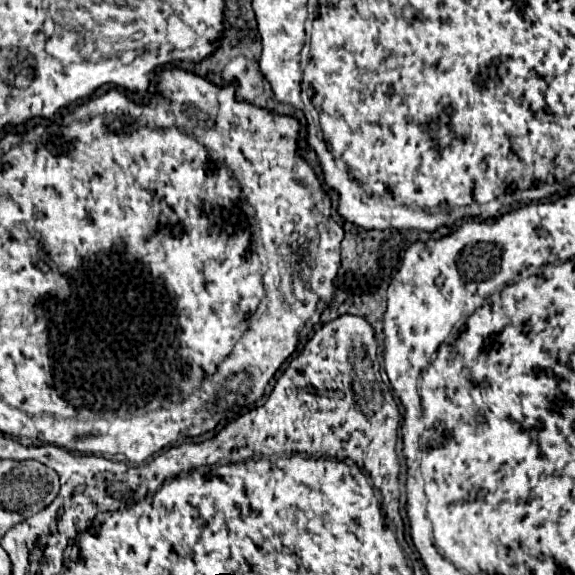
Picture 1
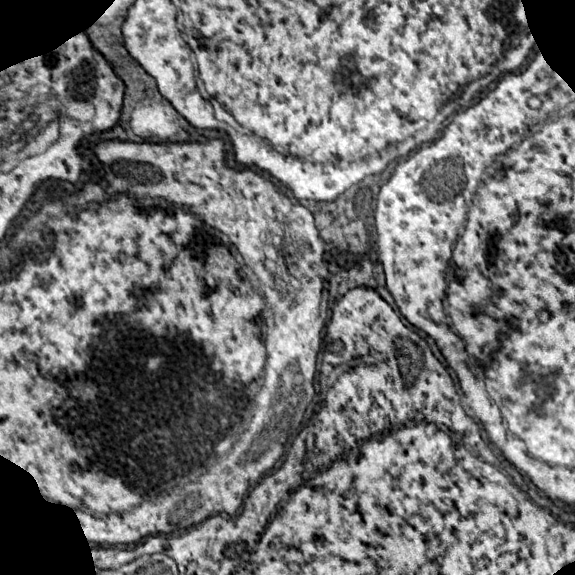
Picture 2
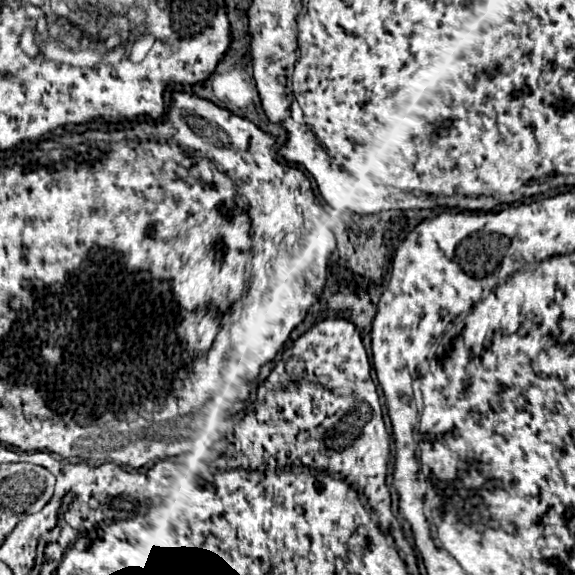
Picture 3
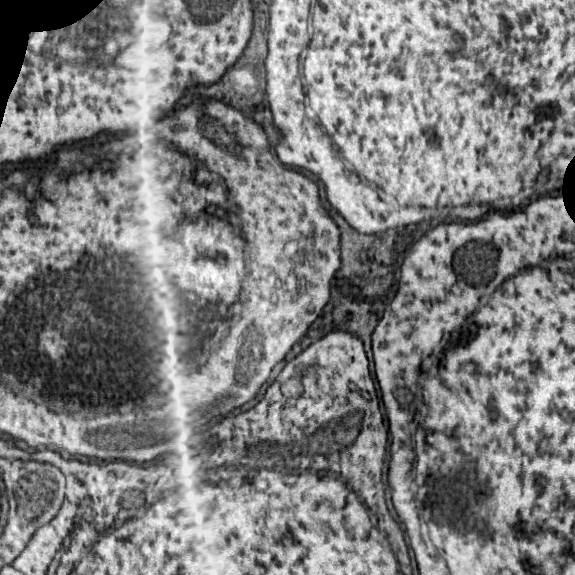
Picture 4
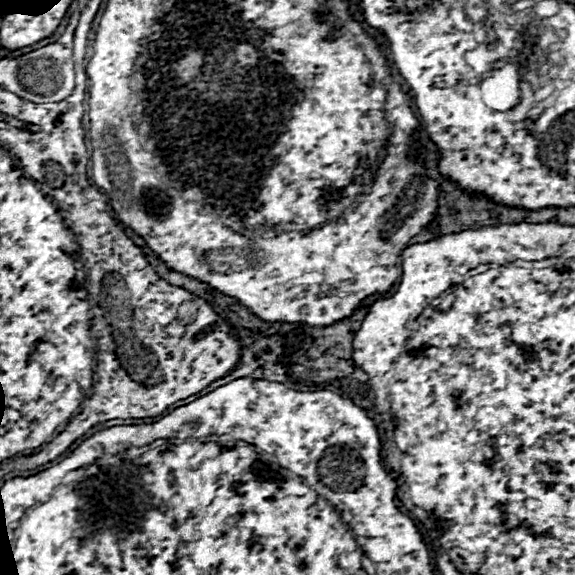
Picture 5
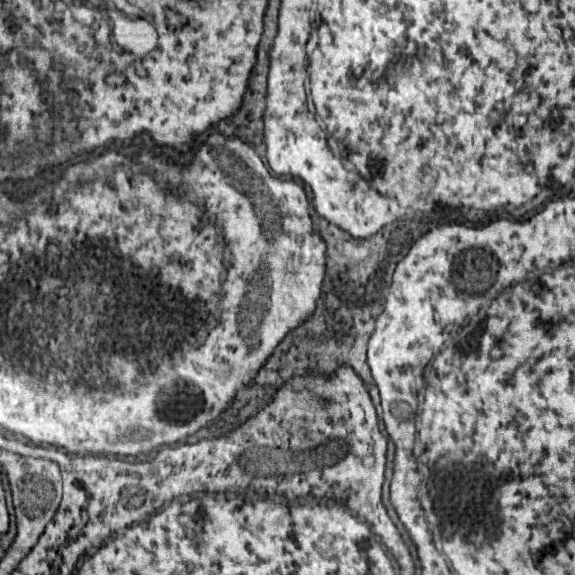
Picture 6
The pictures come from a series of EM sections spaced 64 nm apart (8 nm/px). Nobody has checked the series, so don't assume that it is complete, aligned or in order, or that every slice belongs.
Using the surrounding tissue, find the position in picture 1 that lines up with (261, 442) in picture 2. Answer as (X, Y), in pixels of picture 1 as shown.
(192, 414)

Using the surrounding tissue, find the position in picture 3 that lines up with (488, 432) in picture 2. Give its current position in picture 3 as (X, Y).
(404, 507)

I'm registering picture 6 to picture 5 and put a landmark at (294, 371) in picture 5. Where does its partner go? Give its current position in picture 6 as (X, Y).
(371, 297)

